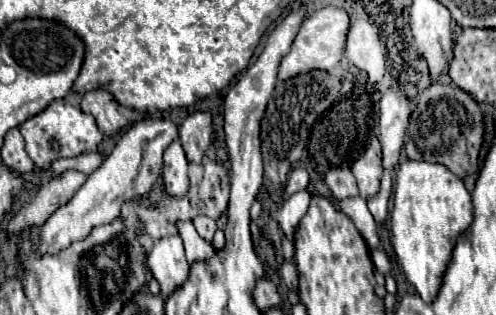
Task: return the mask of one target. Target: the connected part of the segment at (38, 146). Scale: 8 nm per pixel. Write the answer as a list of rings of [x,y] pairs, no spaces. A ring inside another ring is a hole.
[[[55,100],[45,108],[45,112],[29,118],[19,126],[23,138],[25,138],[25,150],[31,156],[31,160],[37,166],[49,166],[55,158],[69,158],[79,154],[89,154],[97,150],[97,144],[101,142],[101,132],[93,120],[93,116],[87,116],[77,106],[73,106],[67,100]]]

